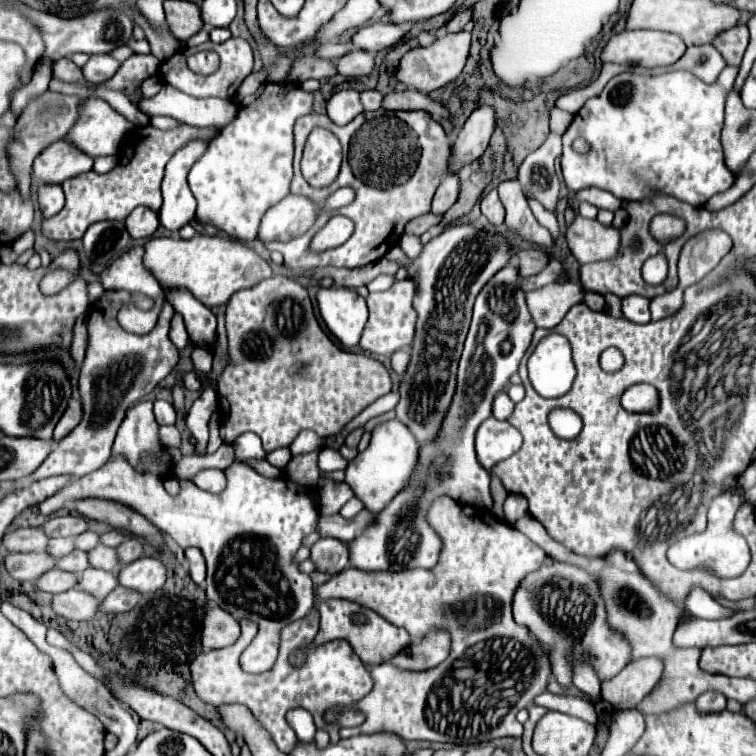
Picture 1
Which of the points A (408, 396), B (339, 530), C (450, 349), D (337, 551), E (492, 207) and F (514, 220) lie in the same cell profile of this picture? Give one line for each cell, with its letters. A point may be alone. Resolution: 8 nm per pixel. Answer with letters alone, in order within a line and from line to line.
A C
B
D
E
F

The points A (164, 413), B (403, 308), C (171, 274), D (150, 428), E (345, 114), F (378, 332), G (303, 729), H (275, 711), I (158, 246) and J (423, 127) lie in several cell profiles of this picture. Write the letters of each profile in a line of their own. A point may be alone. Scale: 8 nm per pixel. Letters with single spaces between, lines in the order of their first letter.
A
B F
C I
D
E
G
H
J

